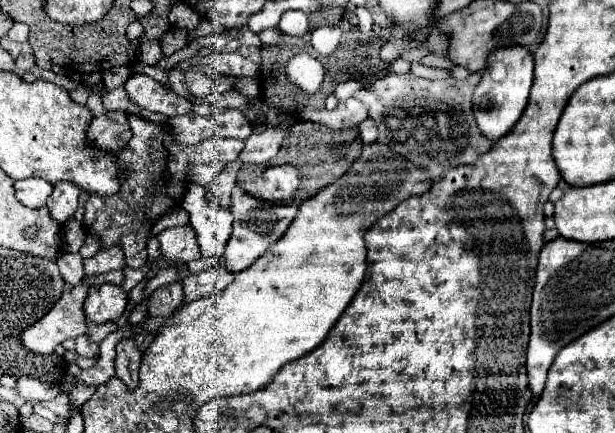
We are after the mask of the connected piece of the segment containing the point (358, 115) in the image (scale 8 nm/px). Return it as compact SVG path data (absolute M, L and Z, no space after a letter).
M350 97L340 101L334 111L306 107L298 113L298 117L304 121L324 123L326 127L332 127L332 129L344 129L344 127L358 127L368 117L368 109L362 101Z

